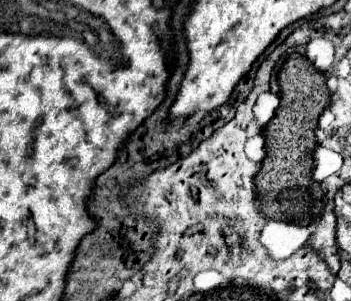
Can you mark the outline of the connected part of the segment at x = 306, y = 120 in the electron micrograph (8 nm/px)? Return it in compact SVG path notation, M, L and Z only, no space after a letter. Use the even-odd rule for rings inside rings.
M294 52L284 62L280 74L280 106L274 118L266 124L266 158L262 160L262 170L256 176L258 198L262 202L262 212L268 218L284 220L292 224L312 224L318 220L324 208L324 192L318 182L312 180L314 150L316 150L316 126L318 116L330 104L330 90L326 86L326 76L318 72L312 62Z

